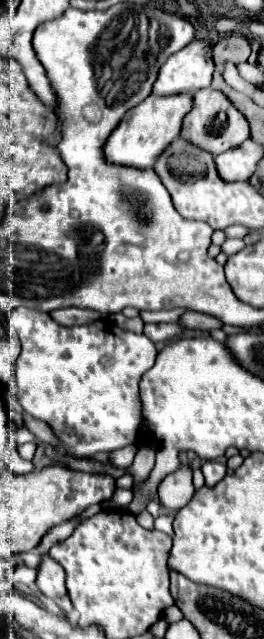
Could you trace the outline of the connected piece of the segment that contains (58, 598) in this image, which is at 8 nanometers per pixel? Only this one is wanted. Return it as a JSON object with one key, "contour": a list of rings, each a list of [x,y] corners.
{"contour":[[[44,553],[44,555],[42,555],[42,563],[40,563],[40,567],[38,567],[36,585],[38,585],[38,589],[40,589],[46,597],[54,599],[54,601],[60,605],[60,609],[64,609],[66,613],[70,613],[70,611],[72,611],[72,603],[70,603],[70,599],[68,599],[64,581],[66,581],[66,575],[64,575],[62,565],[60,565],[58,561],[54,561],[48,553]]]}

